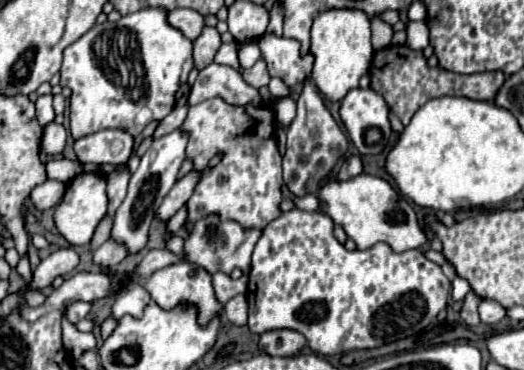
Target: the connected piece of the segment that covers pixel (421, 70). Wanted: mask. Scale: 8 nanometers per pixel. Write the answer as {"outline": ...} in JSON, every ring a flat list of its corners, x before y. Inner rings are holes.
{"outline":[[388,46,374,54,376,62,372,60,370,76,372,76,372,88,384,96,390,110,402,120,402,124,408,124,414,112,424,106,428,100,438,96,466,96,472,100,494,100,498,88,506,80,502,72,482,72,482,74,454,74,440,68,428,68,426,60,420,50,412,50,408,46]]}

